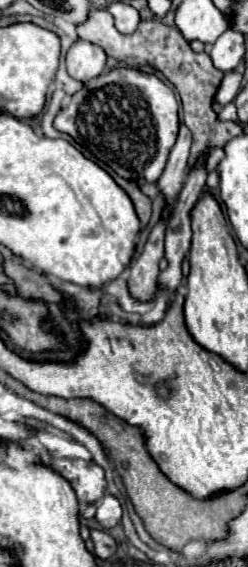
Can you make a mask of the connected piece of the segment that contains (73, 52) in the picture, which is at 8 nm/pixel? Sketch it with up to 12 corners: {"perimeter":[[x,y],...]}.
{"perimeter":[[89,41],[67,51],[67,71],[77,81],[103,73],[105,51]]}

